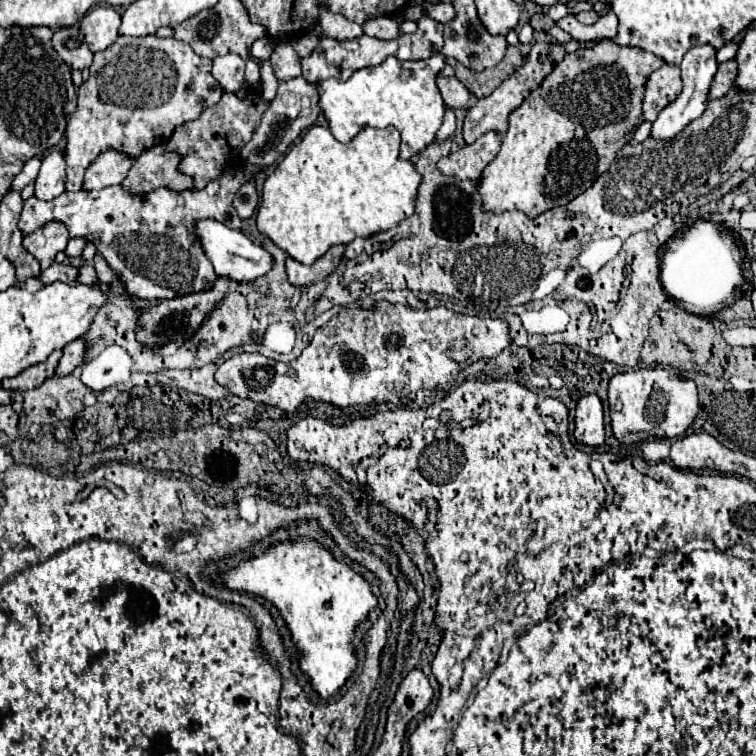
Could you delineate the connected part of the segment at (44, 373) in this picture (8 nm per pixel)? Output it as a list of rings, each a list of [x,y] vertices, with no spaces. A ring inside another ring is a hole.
[[[53,351],[45,363],[37,363],[29,369],[25,369],[21,375],[15,375],[13,379],[3,379],[1,387],[3,389],[13,389],[13,391],[25,391],[25,389],[35,389],[39,387],[45,379],[53,377],[57,361],[61,359],[61,351]]]

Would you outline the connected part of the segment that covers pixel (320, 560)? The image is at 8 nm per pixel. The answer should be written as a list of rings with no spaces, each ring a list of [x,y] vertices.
[[[309,539],[277,543],[261,557],[241,561],[229,573],[215,577],[215,581],[235,591],[261,595],[281,611],[303,655],[299,667],[309,675],[313,689],[323,699],[345,685],[357,667],[351,645],[353,629],[377,607],[377,597],[363,577],[353,573],[343,561],[337,561],[321,543]]]

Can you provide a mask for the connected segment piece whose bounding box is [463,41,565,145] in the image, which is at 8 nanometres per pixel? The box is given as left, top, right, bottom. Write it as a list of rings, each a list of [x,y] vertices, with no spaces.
[[[535,43],[531,47],[529,59],[525,61],[525,65],[521,65],[515,75],[511,75],[509,79],[505,79],[491,95],[479,99],[471,109],[467,109],[467,117],[465,117],[465,125],[463,125],[463,139],[467,145],[475,143],[475,139],[479,139],[483,133],[487,131],[495,131],[495,133],[505,133],[507,131],[507,117],[511,111],[515,111],[523,99],[541,85],[541,81],[551,73],[551,69],[565,57],[565,51],[561,45],[553,45],[553,43]]]

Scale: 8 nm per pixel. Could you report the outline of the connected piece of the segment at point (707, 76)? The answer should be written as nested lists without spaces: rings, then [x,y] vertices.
[[[699,45],[699,47],[693,47],[687,51],[687,55],[683,57],[681,61],[681,79],[683,79],[683,91],[681,95],[669,103],[661,113],[659,117],[655,119],[653,123],[653,129],[651,129],[651,137],[657,139],[657,141],[663,141],[663,139],[673,139],[683,127],[687,127],[693,119],[701,117],[701,113],[705,111],[707,107],[707,93],[709,93],[709,83],[713,81],[717,73],[717,61],[715,61],[715,49],[711,45]]]

